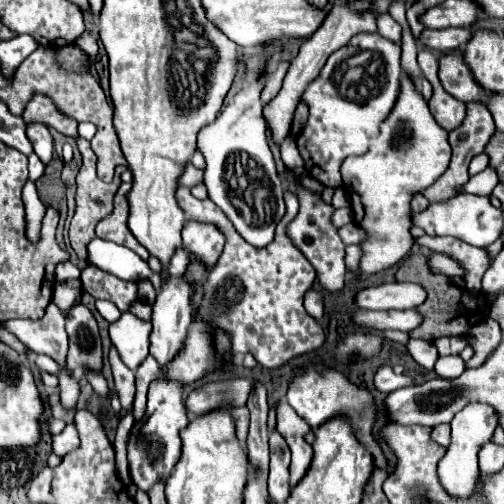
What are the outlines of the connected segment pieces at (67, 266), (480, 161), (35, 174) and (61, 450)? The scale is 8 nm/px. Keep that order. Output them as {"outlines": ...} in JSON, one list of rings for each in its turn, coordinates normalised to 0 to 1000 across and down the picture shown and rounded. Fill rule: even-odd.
{"outlines":[[[[123,520],[111,528],[111,556],[139,556],[139,552],[159,552],[159,536],[143,520]]],[[[952,302],[948,310],[940,310],[940,313],[937,313],[937,321],[933,321],[933,345],[940,349],[940,345],[956,341],[956,337],[968,329],[968,321],[972,321],[972,313],[968,313],[968,306],[964,306],[964,302]]],[[[67,302],[56,310],[56,317],[60,317],[60,357],[71,361],[87,341],[87,321]]],[[[135,841],[123,861],[107,865],[107,877],[103,877],[107,901],[119,905],[119,909],[131,905],[135,897],[151,893],[155,885],[159,885],[159,869],[155,869],[155,857],[151,857],[151,845],[147,841]]]]}

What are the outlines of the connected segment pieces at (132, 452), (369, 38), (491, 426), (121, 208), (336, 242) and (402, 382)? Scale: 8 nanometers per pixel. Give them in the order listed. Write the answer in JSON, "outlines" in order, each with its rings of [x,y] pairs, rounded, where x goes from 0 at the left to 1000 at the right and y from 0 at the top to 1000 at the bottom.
{"outlines":[[[[313,754],[298,766],[294,778],[294,810],[282,841],[262,853],[254,873],[254,921],[258,921],[258,948],[278,972],[302,968],[302,960],[317,948],[337,944],[349,917],[361,901],[361,873],[357,853],[373,845],[369,806],[361,798],[361,770],[349,758]]],[[[746,67],[698,71],[690,91],[667,99],[627,159],[611,167],[595,198],[611,210],[611,238],[587,274],[607,341],[639,369],[679,369],[675,329],[683,313],[722,306],[730,274],[742,274],[762,230],[774,226],[794,175],[794,95]]],[[[952,798],[929,802],[893,837],[893,845],[897,845],[893,881],[885,889],[881,909],[869,917],[869,952],[873,952],[873,964],[893,984],[905,984],[905,988],[917,988],[917,992],[937,988],[944,956],[948,956],[948,897],[976,869],[976,861],[984,853],[984,837],[988,837],[984,813],[968,810],[968,802],[952,802]]],[[[242,365],[226,389],[226,421],[218,429],[210,429],[194,448],[190,448],[190,468],[202,476],[218,476],[226,484],[250,488],[258,496],[266,496],[278,512],[294,512],[294,496],[262,468],[262,460],[254,456],[254,393],[250,385],[258,381],[258,365]]],[[[571,341],[575,361],[571,361],[571,377],[587,381],[595,393],[595,421],[591,429],[575,440],[571,448],[571,468],[583,480],[583,488],[611,512],[611,520],[623,528],[627,536],[627,556],[631,567],[643,579],[675,579],[683,571],[687,560],[687,528],[683,528],[683,480],[671,468],[671,452],[655,440],[655,429],[663,421],[659,409],[643,405],[635,389],[603,377],[591,357]]],[[[762,726],[762,730],[754,730],[754,734],[746,738],[742,762],[746,762],[746,770],[750,770],[754,778],[782,778],[782,774],[790,774],[790,770],[825,762],[825,754],[821,754],[817,746],[806,746],[806,742],[786,746],[774,726]]]]}

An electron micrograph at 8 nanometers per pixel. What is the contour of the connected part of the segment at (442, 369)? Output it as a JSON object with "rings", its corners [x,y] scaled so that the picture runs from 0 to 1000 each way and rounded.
{"rings":[[[911,704],[877,706],[869,710],[861,738],[873,750],[905,750],[925,734],[925,722]]]}

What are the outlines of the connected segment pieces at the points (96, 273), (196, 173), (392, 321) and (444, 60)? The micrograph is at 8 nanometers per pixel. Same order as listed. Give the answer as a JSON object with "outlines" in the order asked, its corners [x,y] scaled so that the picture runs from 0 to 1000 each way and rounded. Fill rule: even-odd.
{"outlines":[[[[173,526],[161,538],[161,556],[163,571],[175,583],[183,583],[187,591],[198,591],[198,595],[226,599],[238,611],[238,619],[250,619],[258,599],[274,595],[266,560],[246,560],[185,526]]],[[[379,323],[371,325],[365,341],[357,345],[357,365],[373,369],[373,373],[389,369],[397,357],[401,357],[401,341],[397,341],[397,337],[389,337],[389,331]]],[[[714,615],[702,623],[702,639],[734,655],[794,655],[810,663],[813,655],[833,647],[837,627],[825,615],[766,615],[766,619]]],[[[909,99],[885,107],[873,115],[873,163],[881,171],[881,179],[917,198],[917,202],[933,202],[933,198],[960,198],[964,183],[952,179],[952,171],[940,163],[929,131],[917,119],[917,107]]]]}

